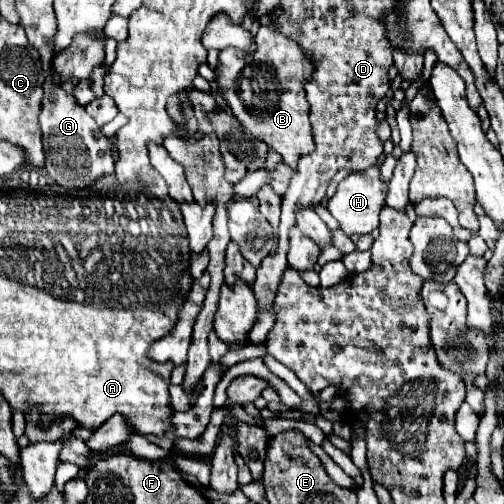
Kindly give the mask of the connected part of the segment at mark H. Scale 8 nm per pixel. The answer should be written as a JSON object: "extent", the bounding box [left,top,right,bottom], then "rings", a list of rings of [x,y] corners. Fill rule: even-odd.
{"extent":[328,165,388,235],"rings":[[[374,165],[366,173],[350,173],[344,181],[340,181],[332,199],[328,199],[328,211],[340,223],[340,229],[346,235],[366,235],[378,227],[378,215],[386,207],[388,181],[382,181],[380,167]]]}

